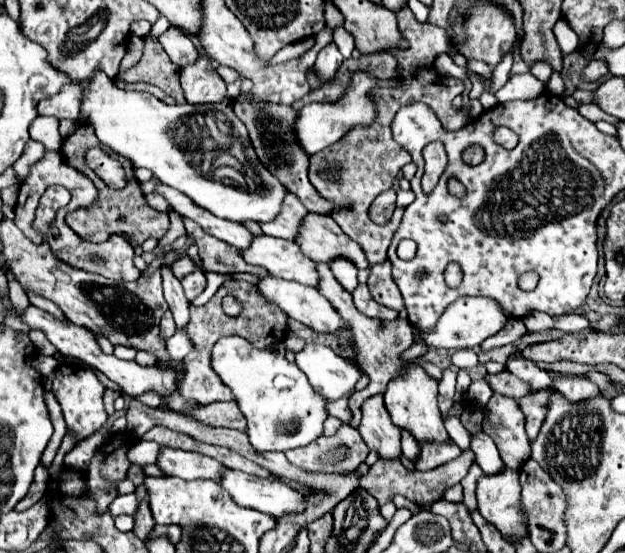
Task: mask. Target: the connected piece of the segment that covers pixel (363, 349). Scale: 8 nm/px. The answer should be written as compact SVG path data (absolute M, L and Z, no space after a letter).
M317 263L317 267L319 267L319 279L321 279L321 283L319 283L319 293L321 293L323 297L327 297L327 299L331 301L331 305L339 311L339 315L351 323L353 339L355 339L355 349L357 349L357 353L359 353L359 363L363 365L365 373L367 373L369 379L371 379L367 389L353 393L351 399L349 399L349 405L351 405L351 411L353 411L353 421L351 421L353 427L357 427L359 421L361 421L361 405L363 405L369 397L379 395L379 393L385 393L389 381L393 381L395 377L399 377L399 375L405 371L405 367L407 367L409 363L419 365L421 369L427 371L427 375L431 375L433 379L441 381L441 377L443 377L443 369L441 369L441 367L437 367L437 365L433 365L433 363L429 363L429 361L425 361L425 359L421 359L421 357L409 359L409 361L401 359L403 351L407 351L407 349L411 347L411 343L413 343L413 327L411 327L411 323L409 323L407 319L381 321L381 319L371 319L371 317L359 313L357 307L353 305L351 293L345 291L343 285L337 283L337 279L333 277L329 265L327 265L327 263L321 263L321 265Z

